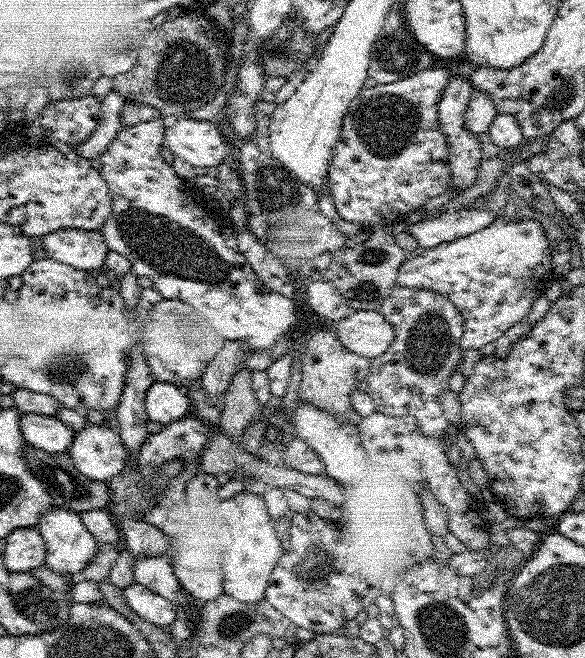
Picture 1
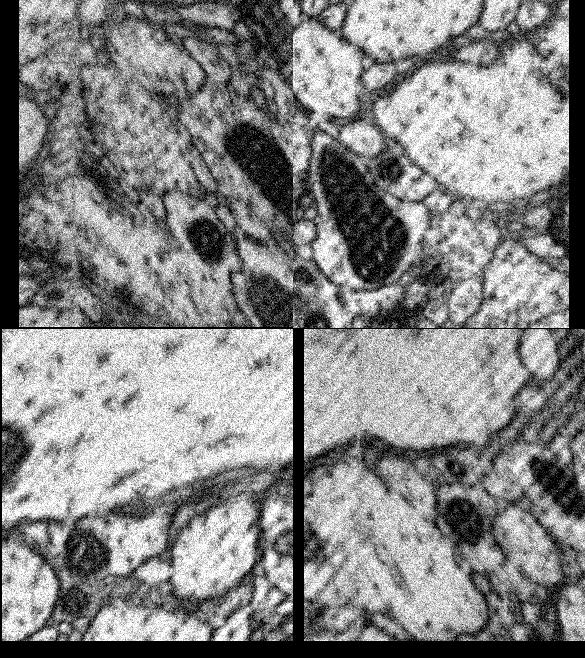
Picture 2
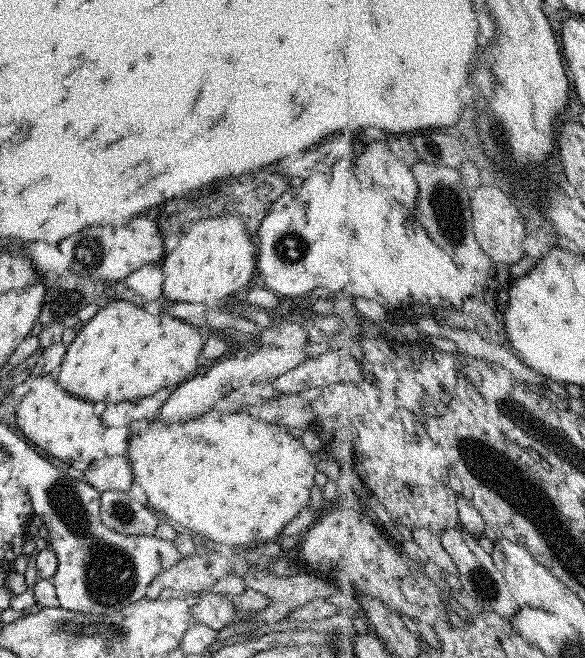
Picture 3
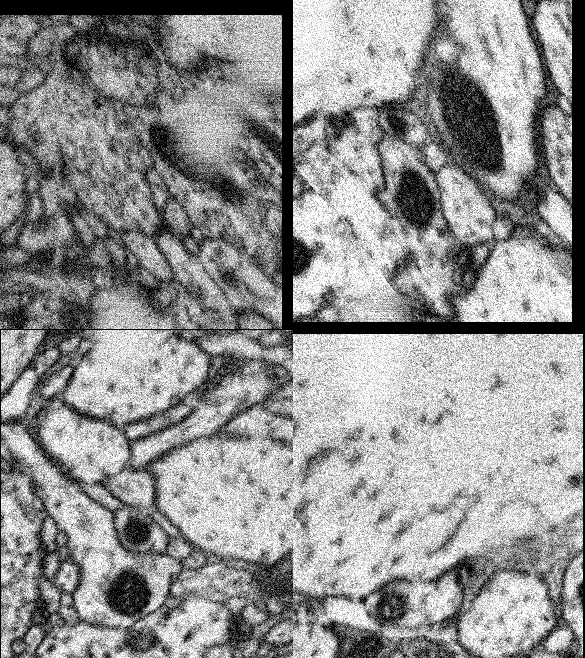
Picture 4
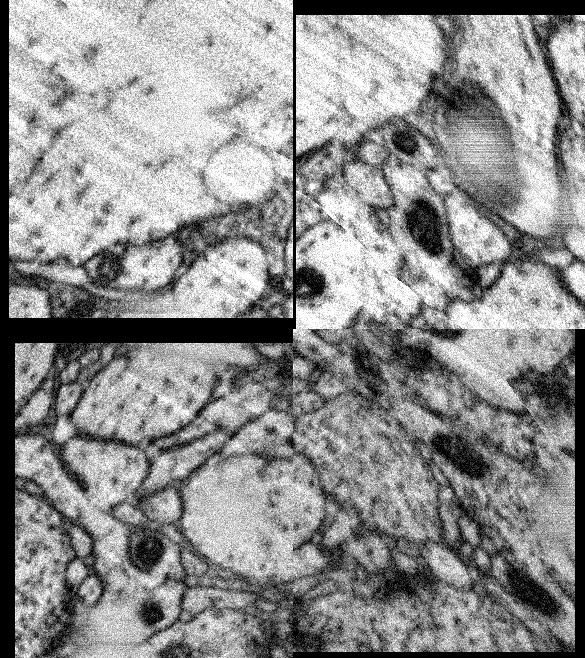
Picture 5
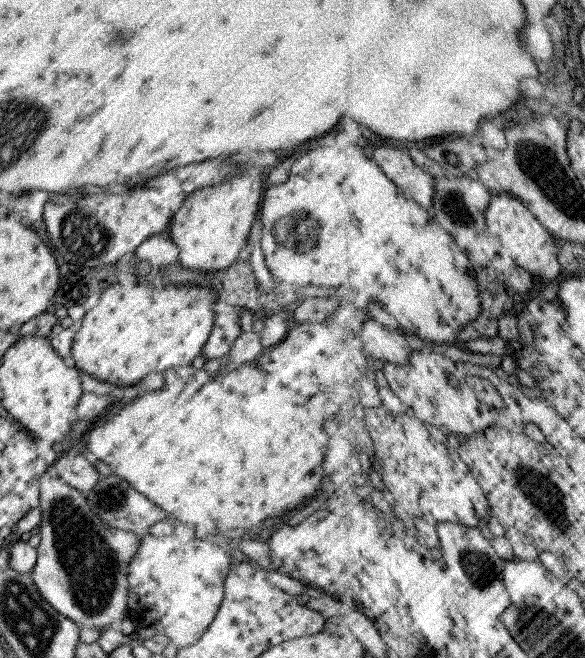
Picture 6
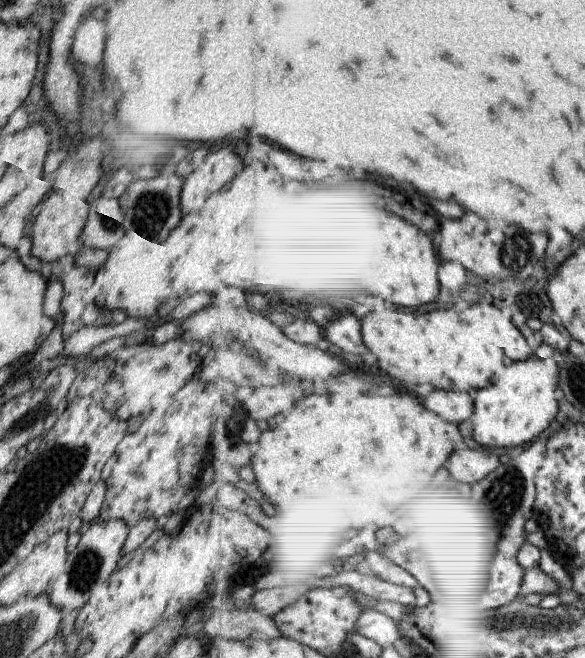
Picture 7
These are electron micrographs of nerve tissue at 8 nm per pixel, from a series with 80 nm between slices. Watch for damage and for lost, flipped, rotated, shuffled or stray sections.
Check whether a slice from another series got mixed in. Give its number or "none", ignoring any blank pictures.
1

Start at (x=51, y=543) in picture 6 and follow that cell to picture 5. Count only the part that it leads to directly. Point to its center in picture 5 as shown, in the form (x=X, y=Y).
(x=133, y=606)

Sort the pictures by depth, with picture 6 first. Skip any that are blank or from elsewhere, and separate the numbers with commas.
6, 2, 7, 3, 4, 5

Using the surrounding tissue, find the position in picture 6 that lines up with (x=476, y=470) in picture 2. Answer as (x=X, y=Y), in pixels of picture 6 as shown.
(x=465, y=158)

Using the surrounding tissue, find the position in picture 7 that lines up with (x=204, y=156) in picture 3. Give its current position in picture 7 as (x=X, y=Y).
(x=397, y=162)

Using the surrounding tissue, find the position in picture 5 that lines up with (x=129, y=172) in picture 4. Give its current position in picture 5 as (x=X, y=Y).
(x=422, y=480)

